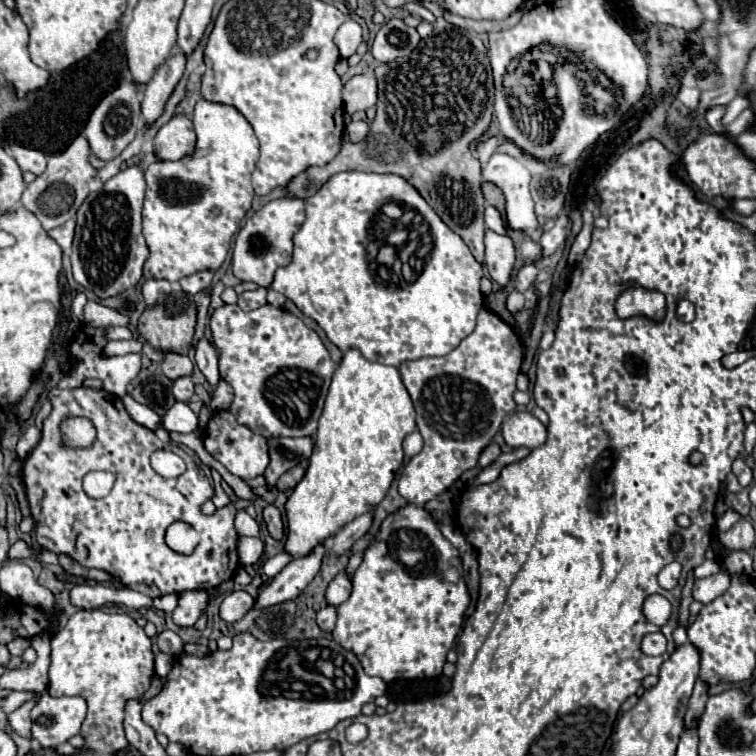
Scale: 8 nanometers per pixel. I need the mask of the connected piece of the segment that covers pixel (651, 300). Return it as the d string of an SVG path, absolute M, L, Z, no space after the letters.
M628 288L616 302L616 314L620 318L628 316L648 316L660 320L664 316L666 300L656 290L642 290L642 288Z

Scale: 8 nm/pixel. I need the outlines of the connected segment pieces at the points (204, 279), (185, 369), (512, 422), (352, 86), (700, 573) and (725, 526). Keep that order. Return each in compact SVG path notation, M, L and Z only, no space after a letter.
M200 270L200 272L192 274L192 276L182 278L182 280L180 280L180 288L182 288L186 294L194 296L196 292L208 288L208 286L212 284L212 278L214 278L214 272L212 272L212 270Z
M164 352L162 354L162 370L170 380L176 380L180 376L192 374L192 362L188 356L184 354L176 354L176 352Z
M512 412L502 424L504 442L512 448L538 448L546 442L546 426L530 412Z
M354 76L344 84L342 90L342 100L344 100L344 110L348 114L354 114L358 110L368 110L370 106L376 104L378 96L378 82L376 76Z
M704 560L700 566L694 568L695 578L706 578L712 574L718 574L720 570L724 570L724 564L720 560Z
M728 508L728 510L726 510L726 514L718 520L718 530L720 530L720 532L730 530L738 520L740 520L740 514L738 514L734 508Z

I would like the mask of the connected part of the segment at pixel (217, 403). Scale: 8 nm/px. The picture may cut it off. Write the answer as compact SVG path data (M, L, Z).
M220 380L218 388L214 390L214 396L212 396L210 408L212 408L214 412L222 412L222 410L228 410L228 408L230 408L230 404L232 404L232 396L234 396L234 392L232 392L232 386Z

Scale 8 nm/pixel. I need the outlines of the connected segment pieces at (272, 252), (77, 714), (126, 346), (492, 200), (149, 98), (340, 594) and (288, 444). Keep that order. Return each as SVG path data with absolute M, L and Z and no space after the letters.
M280 198L268 202L262 210L252 214L246 224L236 234L232 272L238 280L250 280L258 286L268 286L272 282L274 270L286 266L292 258L292 236L304 222L304 200Z
M48 692L38 698L32 708L32 738L44 748L56 748L80 734L80 726L86 718L86 702L80 696L52 698Z
M124 340L124 342L108 342L108 346L104 348L104 352L108 356L112 354L128 354L128 352L140 352L142 342L140 340Z
M484 182L484 184L482 184L482 192L484 192L486 202L488 202L488 204L494 204L494 206L500 210L500 213L502 214L502 217L504 216L505 220L506 203L504 194L500 194L500 188L498 188L496 184L492 184L492 182Z
M174 48L168 62L164 62L160 70L156 70L156 74L152 76L152 82L148 82L148 86L144 88L142 114L146 124L154 122L162 114L164 102L170 98L174 86L182 78L184 66L186 66L186 54L180 48Z
M346 568L340 570L340 574L328 584L328 590L326 590L326 602L328 604L342 604L352 592L352 580L346 576Z
M302 436L302 438L270 438L270 464L264 472L264 478L268 480L270 486L276 484L276 480L302 460L308 460L314 448L314 438L312 436Z

